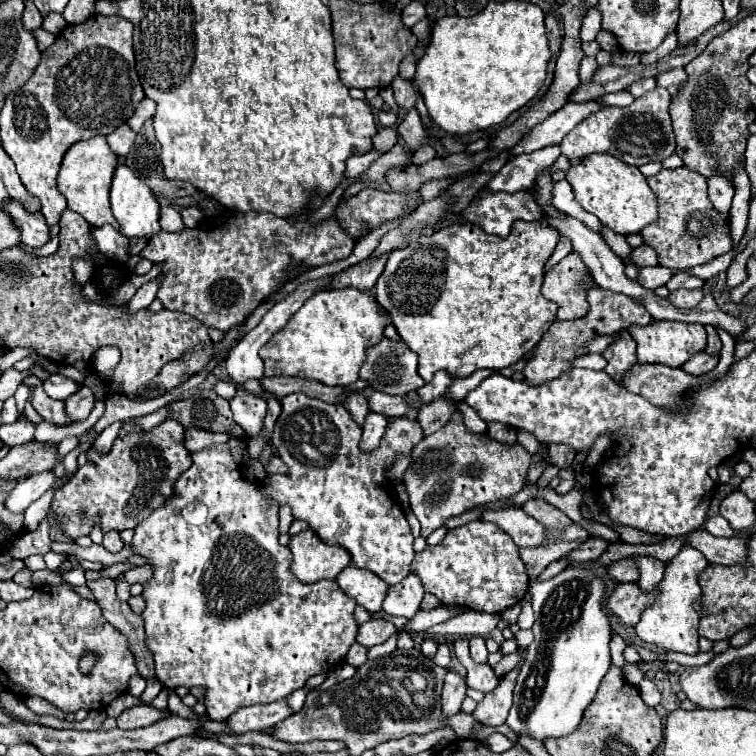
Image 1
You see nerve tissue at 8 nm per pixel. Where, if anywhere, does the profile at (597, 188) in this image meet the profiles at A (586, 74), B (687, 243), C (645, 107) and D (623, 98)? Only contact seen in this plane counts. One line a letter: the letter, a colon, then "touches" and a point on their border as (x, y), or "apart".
A: apart
B: touches (656, 205)
C: touches (609, 154)
D: apart

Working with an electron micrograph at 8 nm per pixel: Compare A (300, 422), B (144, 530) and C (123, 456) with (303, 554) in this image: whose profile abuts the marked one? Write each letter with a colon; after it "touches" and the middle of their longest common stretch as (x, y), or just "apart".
A: touches (332, 544)
B: touches (298, 578)
C: apart

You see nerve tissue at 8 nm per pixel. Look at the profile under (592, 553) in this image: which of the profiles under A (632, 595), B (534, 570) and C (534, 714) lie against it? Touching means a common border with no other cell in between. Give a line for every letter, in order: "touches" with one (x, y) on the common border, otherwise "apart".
A: apart
B: touches (572, 550)
C: touches (579, 563)

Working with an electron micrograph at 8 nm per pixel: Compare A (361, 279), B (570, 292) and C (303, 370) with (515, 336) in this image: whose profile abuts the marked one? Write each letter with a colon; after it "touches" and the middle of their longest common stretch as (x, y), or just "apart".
A: touches (381, 272)
B: touches (548, 298)
C: touches (382, 307)

